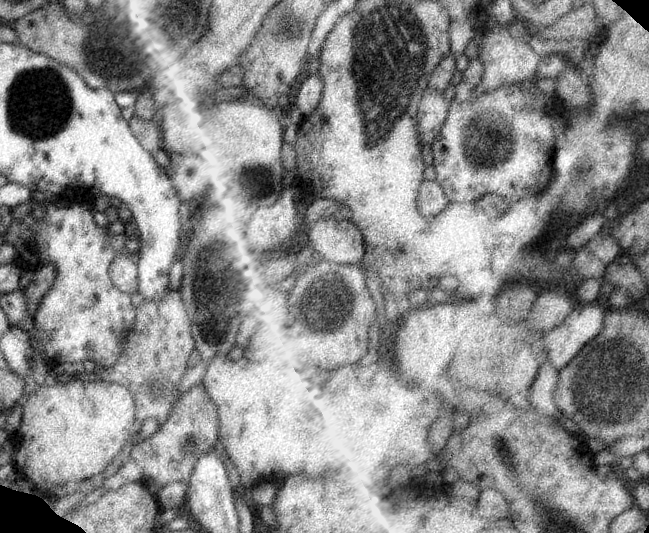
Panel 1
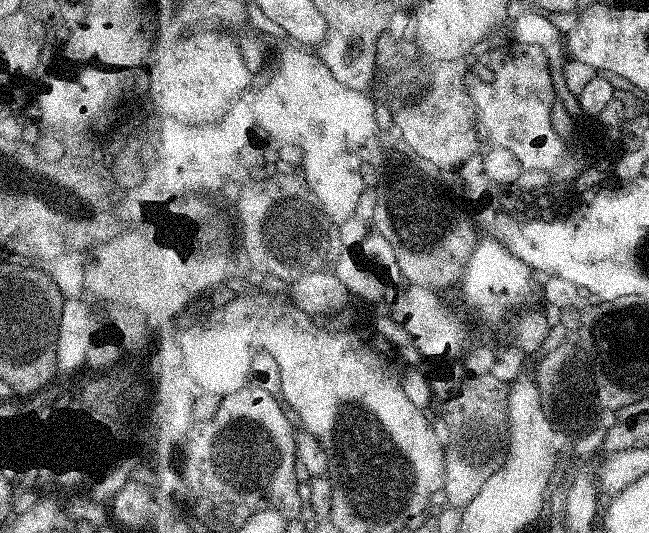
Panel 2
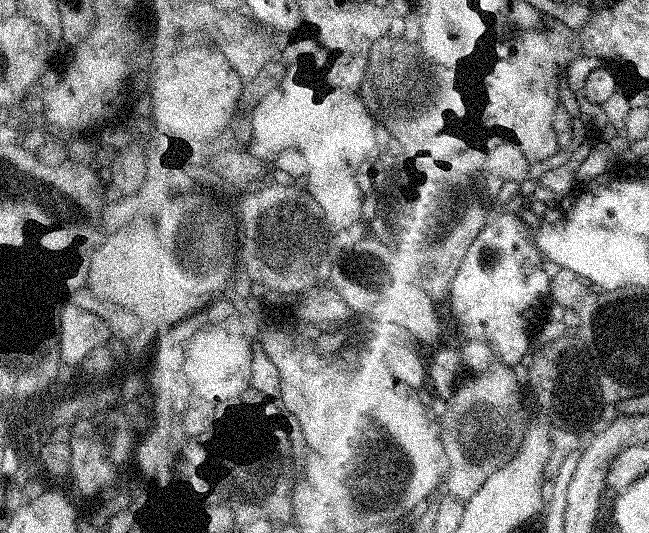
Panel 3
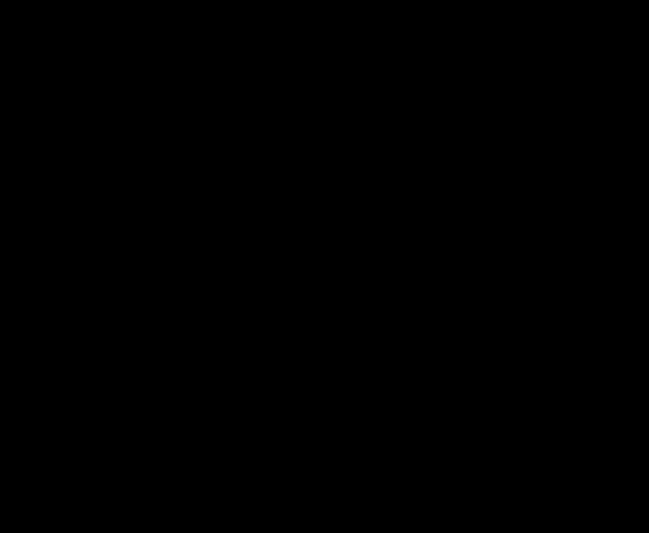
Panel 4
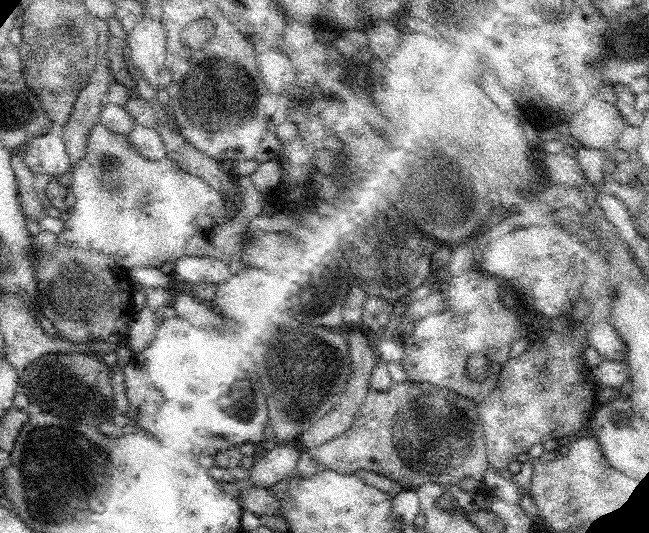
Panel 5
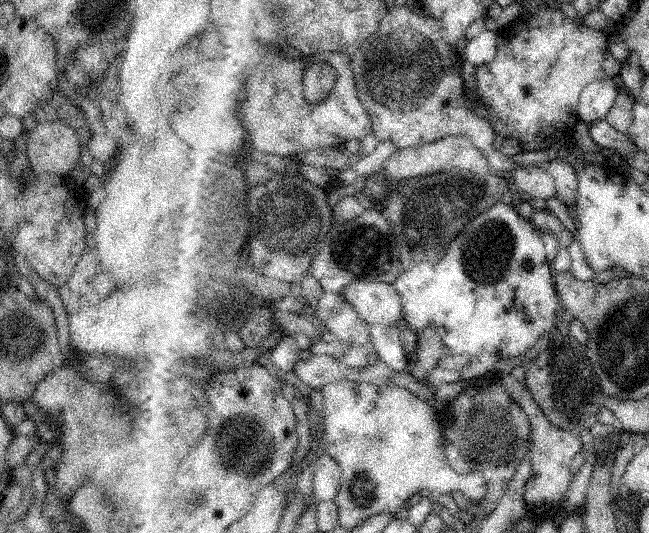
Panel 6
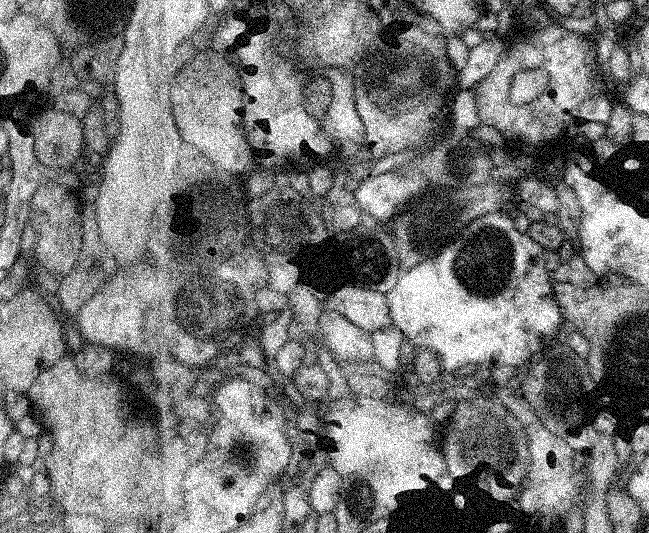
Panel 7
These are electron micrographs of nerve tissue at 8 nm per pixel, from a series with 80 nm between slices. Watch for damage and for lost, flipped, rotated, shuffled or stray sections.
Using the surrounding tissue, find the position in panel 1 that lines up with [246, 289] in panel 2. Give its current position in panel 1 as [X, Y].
[398, 281]

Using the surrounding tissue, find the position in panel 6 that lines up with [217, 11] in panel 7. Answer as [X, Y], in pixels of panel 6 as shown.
[220, 20]

